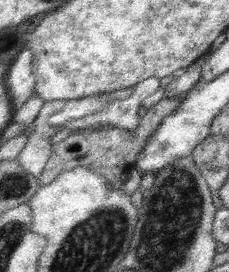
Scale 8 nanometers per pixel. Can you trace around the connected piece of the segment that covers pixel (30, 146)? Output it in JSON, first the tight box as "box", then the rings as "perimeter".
{"box":[16,100,66,178],"perimeter":[[[66,100],[46,101],[37,118],[34,120],[34,132],[27,137],[27,144],[16,157],[21,167],[36,178],[45,171],[49,153],[51,153],[51,137],[58,129],[49,127],[50,117],[57,111],[61,111]]]}

